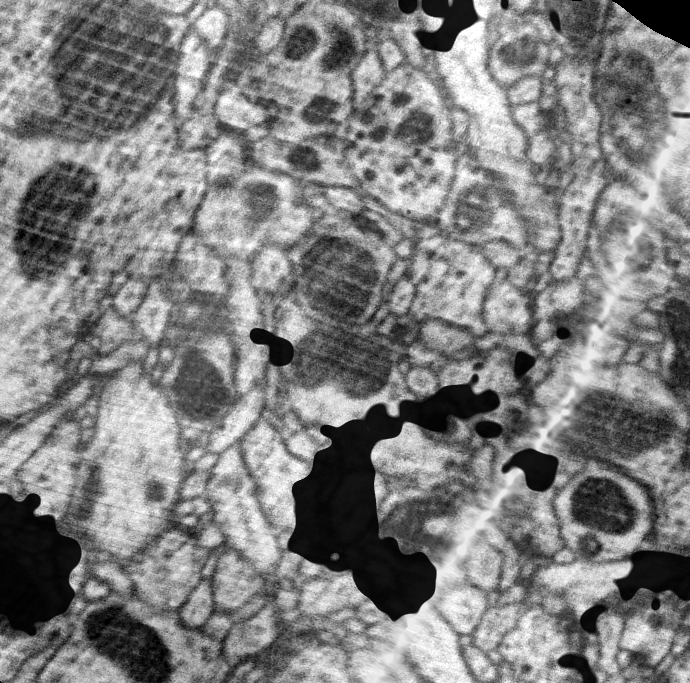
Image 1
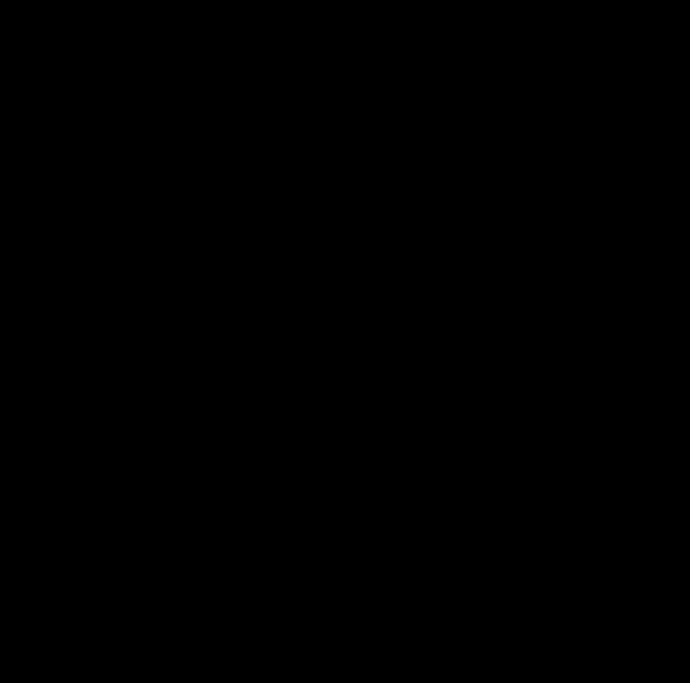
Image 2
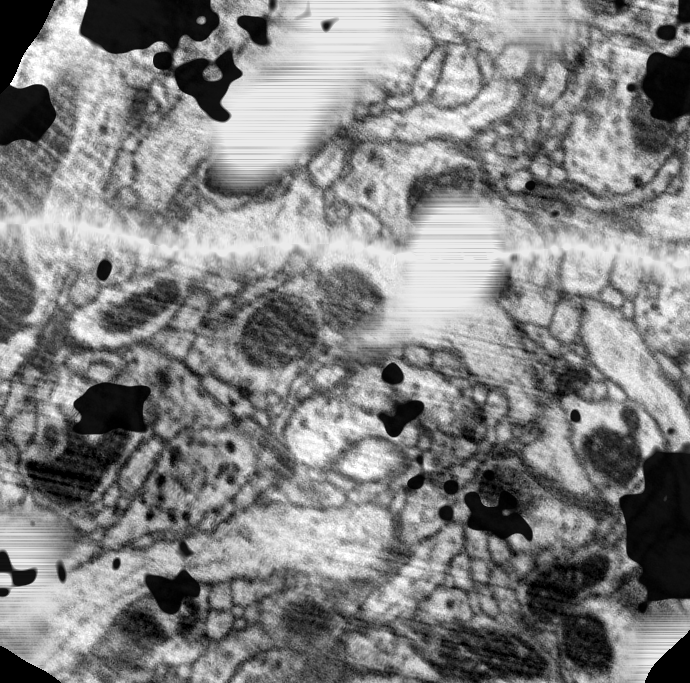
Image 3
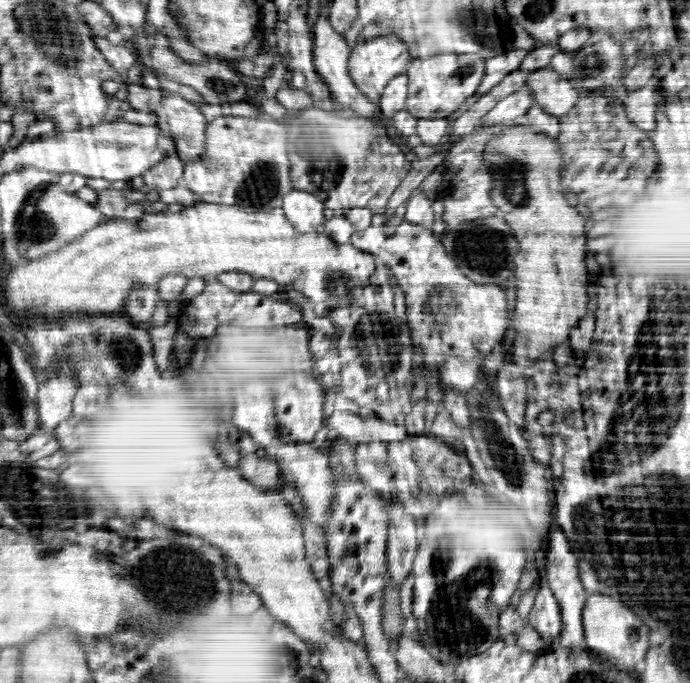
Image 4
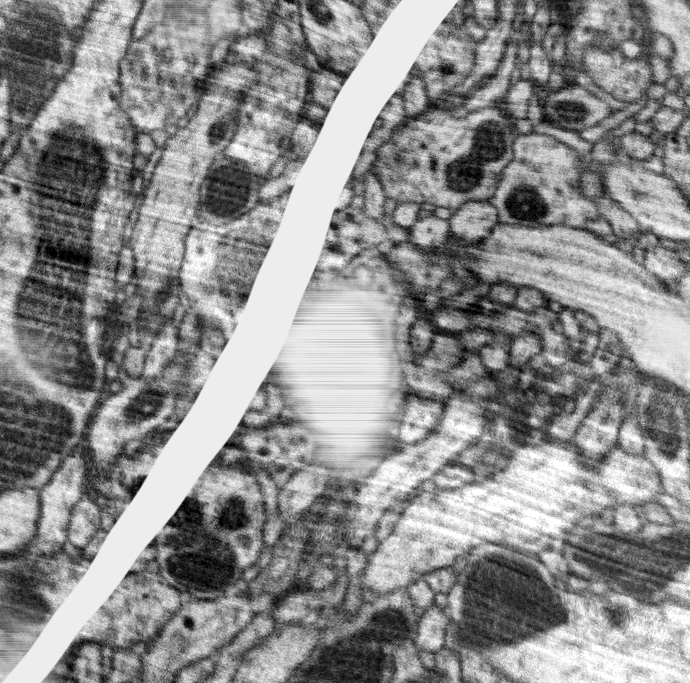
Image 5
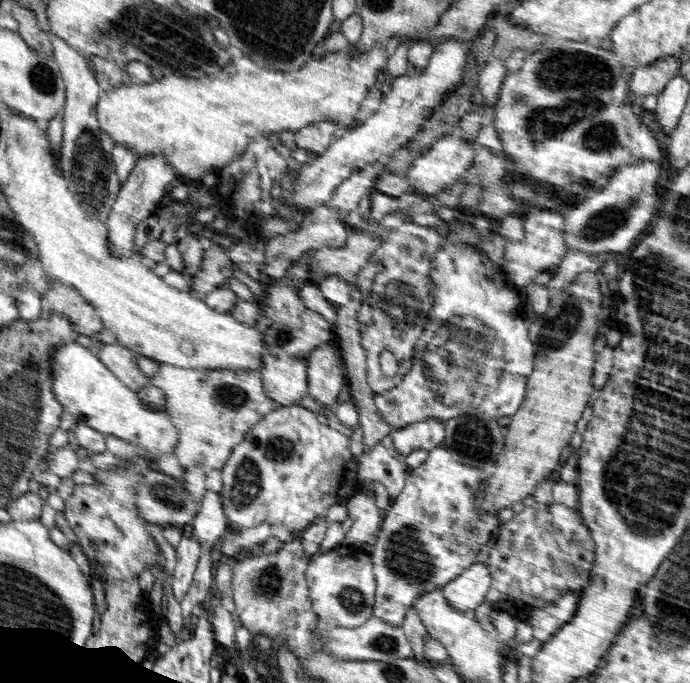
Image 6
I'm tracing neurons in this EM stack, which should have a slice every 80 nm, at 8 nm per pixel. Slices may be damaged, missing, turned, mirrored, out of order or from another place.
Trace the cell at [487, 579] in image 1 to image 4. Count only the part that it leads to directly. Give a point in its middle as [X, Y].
[165, 174]

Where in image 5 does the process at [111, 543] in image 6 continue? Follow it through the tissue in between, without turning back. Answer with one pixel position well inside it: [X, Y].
[624, 80]

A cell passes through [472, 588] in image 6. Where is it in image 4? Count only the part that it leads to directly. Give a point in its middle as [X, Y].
[557, 96]

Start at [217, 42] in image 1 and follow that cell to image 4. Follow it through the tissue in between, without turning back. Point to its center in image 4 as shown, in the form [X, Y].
[545, 616]

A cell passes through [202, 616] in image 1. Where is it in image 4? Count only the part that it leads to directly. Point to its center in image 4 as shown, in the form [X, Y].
[391, 100]

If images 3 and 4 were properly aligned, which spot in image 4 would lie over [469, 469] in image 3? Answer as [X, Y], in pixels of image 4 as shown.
[156, 354]

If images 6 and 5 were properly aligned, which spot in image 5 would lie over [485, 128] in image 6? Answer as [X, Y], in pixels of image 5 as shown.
[273, 512]

